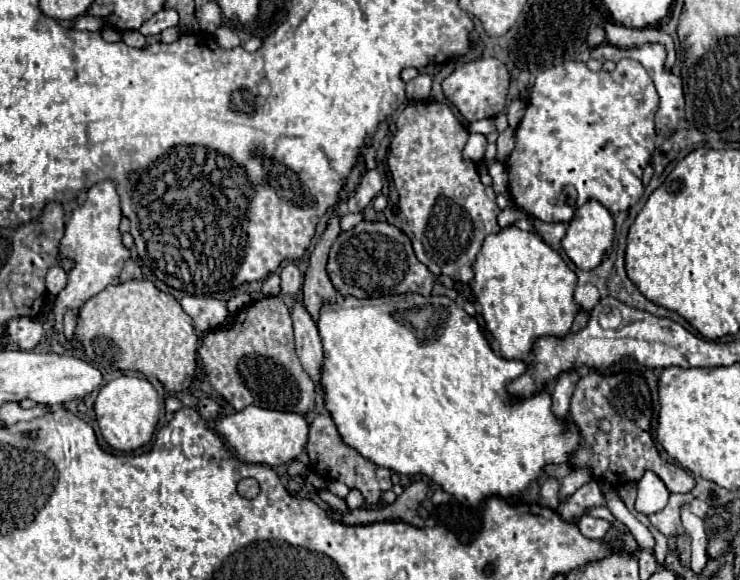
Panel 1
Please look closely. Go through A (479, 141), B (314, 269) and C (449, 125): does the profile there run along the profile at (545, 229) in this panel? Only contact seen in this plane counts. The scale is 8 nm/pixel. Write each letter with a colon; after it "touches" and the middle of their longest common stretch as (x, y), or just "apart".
A: apart
B: apart
C: apart

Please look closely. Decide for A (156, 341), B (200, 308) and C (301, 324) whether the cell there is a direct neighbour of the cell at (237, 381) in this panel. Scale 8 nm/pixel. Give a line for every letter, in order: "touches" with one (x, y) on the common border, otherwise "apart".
A: touches (196, 352)
B: touches (216, 327)
C: touches (297, 354)

